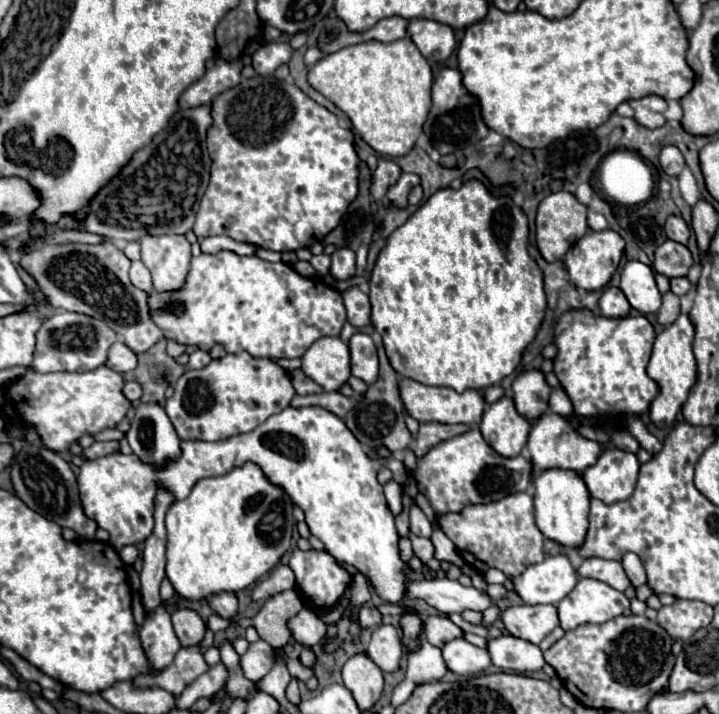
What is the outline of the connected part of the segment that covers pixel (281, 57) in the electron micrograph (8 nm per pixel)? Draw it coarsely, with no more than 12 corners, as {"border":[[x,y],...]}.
{"border":[[267,43],[253,53],[253,69],[271,75],[291,59],[289,43]]}

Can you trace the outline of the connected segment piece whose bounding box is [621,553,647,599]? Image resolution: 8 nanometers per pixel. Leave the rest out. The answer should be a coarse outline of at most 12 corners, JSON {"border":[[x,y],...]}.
{"border":[[627,553],[621,565],[631,587],[625,591],[629,599],[647,581],[645,569],[635,553]]}

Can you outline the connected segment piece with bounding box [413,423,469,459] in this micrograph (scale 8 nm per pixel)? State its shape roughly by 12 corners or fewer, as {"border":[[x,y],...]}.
{"border":[[425,423],[413,451],[421,459],[429,449],[467,433],[467,425]]}

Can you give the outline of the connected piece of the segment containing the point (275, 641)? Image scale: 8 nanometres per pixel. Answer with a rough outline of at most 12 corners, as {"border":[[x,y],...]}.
{"border":[[295,589],[273,595],[255,617],[255,627],[271,647],[289,641],[287,619],[301,611]]}

